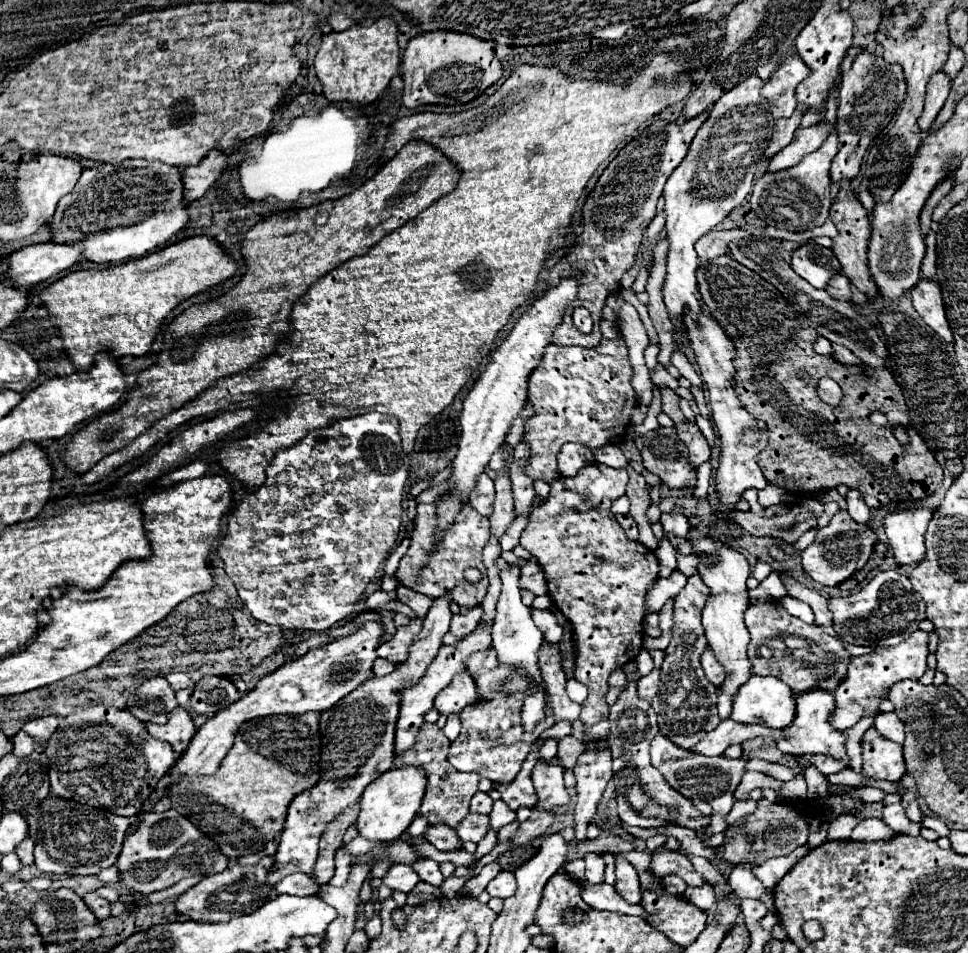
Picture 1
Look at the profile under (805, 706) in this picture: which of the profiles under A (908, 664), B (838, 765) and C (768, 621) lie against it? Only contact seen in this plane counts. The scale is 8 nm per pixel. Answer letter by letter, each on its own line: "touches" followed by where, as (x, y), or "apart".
A: touches (830, 713)
B: touches (832, 756)
C: touches (815, 687)

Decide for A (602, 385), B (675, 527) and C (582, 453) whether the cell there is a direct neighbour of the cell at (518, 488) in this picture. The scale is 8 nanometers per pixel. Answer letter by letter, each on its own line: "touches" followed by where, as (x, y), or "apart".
A: touches (525, 459)
B: apart
C: apart

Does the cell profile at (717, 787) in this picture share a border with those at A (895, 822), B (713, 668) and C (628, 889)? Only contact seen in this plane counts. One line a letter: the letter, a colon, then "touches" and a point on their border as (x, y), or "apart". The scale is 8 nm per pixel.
A: apart
B: apart
C: apart

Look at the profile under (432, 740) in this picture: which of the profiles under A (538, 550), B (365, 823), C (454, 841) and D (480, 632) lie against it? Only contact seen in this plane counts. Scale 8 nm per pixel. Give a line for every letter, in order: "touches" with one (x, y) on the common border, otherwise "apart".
A: apart
B: touches (425, 785)
C: touches (445, 824)
D: touches (416, 739)

